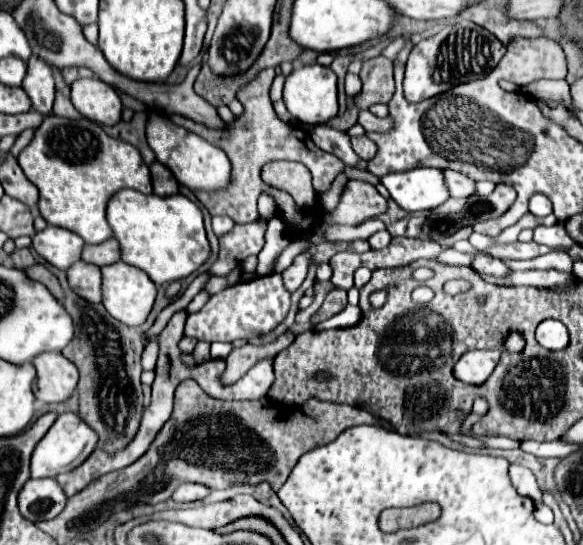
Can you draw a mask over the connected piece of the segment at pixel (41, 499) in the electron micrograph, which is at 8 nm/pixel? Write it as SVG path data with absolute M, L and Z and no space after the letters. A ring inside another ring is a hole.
M32 478L18 494L18 506L30 522L56 518L66 506L66 492L54 478Z

